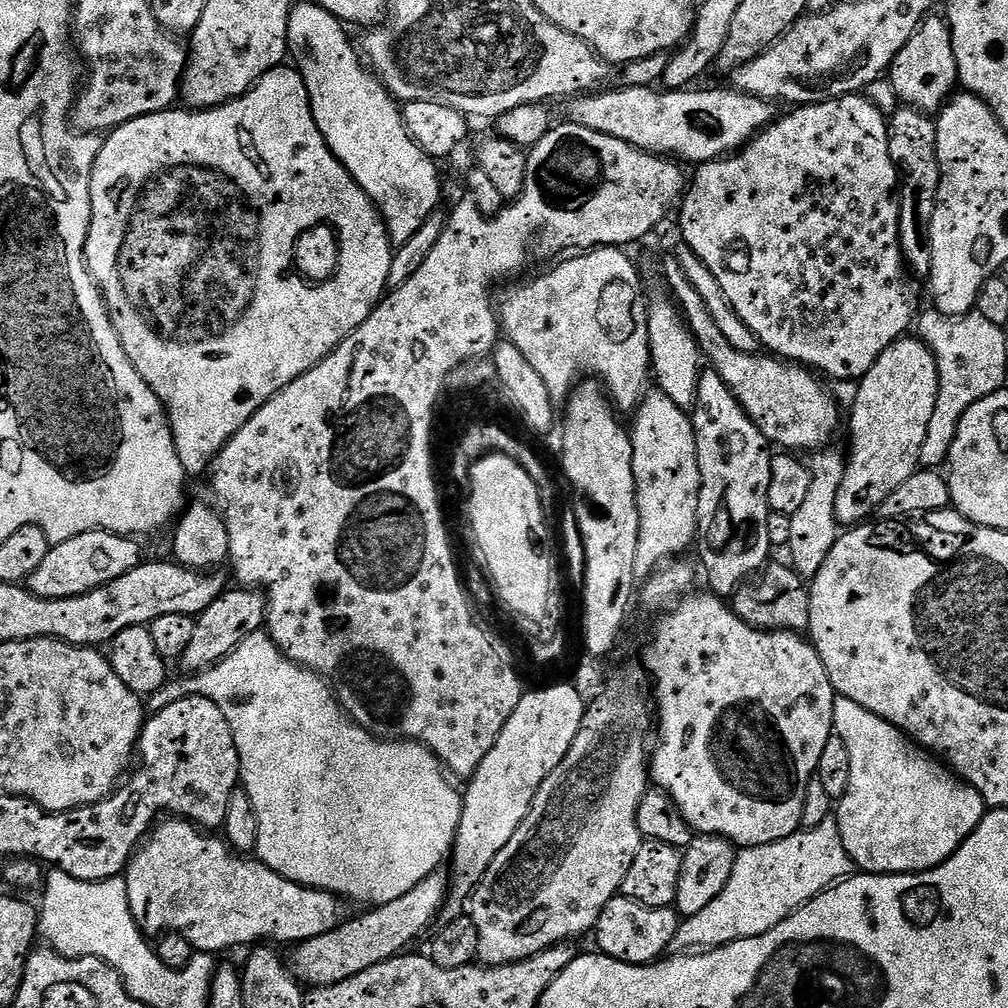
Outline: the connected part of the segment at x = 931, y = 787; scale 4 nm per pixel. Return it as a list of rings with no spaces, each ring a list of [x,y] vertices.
[[[837,696],[834,702],[832,726],[835,735],[840,736],[842,742],[846,742],[846,746],[850,750],[850,786],[848,793],[838,802],[834,819],[840,827],[842,846],[846,846],[846,854],[850,854],[850,858],[856,863],[857,869],[868,874],[899,874],[901,872],[925,872],[931,868],[936,868],[942,862],[946,862],[946,858],[953,856],[958,850],[958,846],[962,846],[962,842],[966,842],[968,835],[978,826],[978,822],[982,822],[986,805],[978,794],[978,790],[974,790],[974,786],[970,786],[965,780],[961,780],[951,768],[941,763],[933,753],[921,748],[919,744],[905,736],[900,729],[890,722],[886,722],[878,714],[866,710],[866,706],[858,706],[858,702],[845,696]]]

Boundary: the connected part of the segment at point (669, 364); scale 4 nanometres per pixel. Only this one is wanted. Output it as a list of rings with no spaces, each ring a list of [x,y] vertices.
[[[649,283],[646,288],[648,298],[648,333],[652,343],[651,375],[654,377],[655,387],[659,391],[664,392],[666,398],[672,399],[679,408],[688,410],[695,405],[696,395],[698,394],[698,382],[702,371],[700,343],[692,337],[692,330],[688,327],[675,299],[670,295],[669,289],[663,283],[660,284]]]

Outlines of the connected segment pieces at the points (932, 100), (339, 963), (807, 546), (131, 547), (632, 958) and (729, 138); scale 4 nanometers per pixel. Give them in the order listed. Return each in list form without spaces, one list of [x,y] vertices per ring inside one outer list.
[[[929,14],[914,30],[910,42],[898,50],[890,69],[890,79],[896,99],[901,105],[917,108],[920,112],[939,113],[952,99],[958,88],[958,62],[952,49],[952,30],[943,15]]]
[[[437,870],[431,872],[428,877],[422,882],[418,882],[418,886],[414,886],[414,890],[410,890],[410,894],[402,894],[402,898],[398,898],[394,902],[389,904],[377,904],[375,906],[369,907],[361,916],[353,915],[351,918],[344,921],[344,923],[337,926],[330,934],[322,934],[318,938],[310,938],[309,940],[304,940],[298,945],[295,945],[294,952],[296,952],[296,968],[294,964],[294,972],[297,977],[305,985],[311,986],[312,988],[329,988],[332,984],[337,984],[338,982],[346,982],[346,978],[354,978],[354,974],[362,974],[362,970],[370,970],[370,966],[378,966],[378,962],[386,962],[390,958],[401,955],[405,951],[404,948],[407,944],[412,944],[415,942],[416,938],[427,928],[428,923],[431,922],[435,916],[439,917],[441,915],[442,909],[448,899],[448,894],[450,891],[450,880],[447,875],[443,876],[443,871]]]
[[[816,450],[811,453],[810,494],[806,497],[806,503],[793,514],[790,522],[790,542],[787,546],[787,551],[792,552],[790,564],[796,569],[796,573],[808,582],[816,577],[818,570],[822,570],[822,562],[826,562],[826,554],[834,546],[838,535],[836,503],[838,502],[838,486],[842,486],[846,460],[841,453],[839,456],[838,453],[832,451]]]
[[[83,532],[66,542],[51,545],[42,566],[30,574],[26,587],[38,598],[57,600],[81,596],[137,568],[142,563],[142,556],[136,544],[139,543],[133,537],[119,536],[116,532]]]
[[[617,894],[602,910],[594,929],[596,944],[603,955],[627,964],[654,964],[672,948],[682,917],[675,907],[655,908],[634,898]]]
[[[616,86],[613,92],[604,91],[569,99],[563,119],[633,144],[644,152],[671,156],[682,162],[689,160],[692,166],[709,164],[711,160],[739,152],[778,116],[772,109],[775,108],[773,101],[739,90],[723,92],[720,88],[712,88],[709,92],[696,92]]]

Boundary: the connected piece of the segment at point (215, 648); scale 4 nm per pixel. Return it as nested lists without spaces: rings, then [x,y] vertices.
[[[232,586],[229,587],[220,597],[218,597],[214,602],[210,602],[210,606],[206,606],[206,610],[203,614],[196,617],[196,625],[194,626],[194,639],[190,641],[190,646],[186,646],[186,654],[182,654],[179,658],[178,664],[179,667],[182,666],[185,669],[183,670],[188,674],[199,674],[204,671],[206,668],[213,668],[219,660],[226,658],[230,655],[242,642],[246,642],[246,638],[250,638],[250,634],[261,631],[266,624],[266,615],[268,612],[268,597],[263,591],[257,590],[251,586]]]

